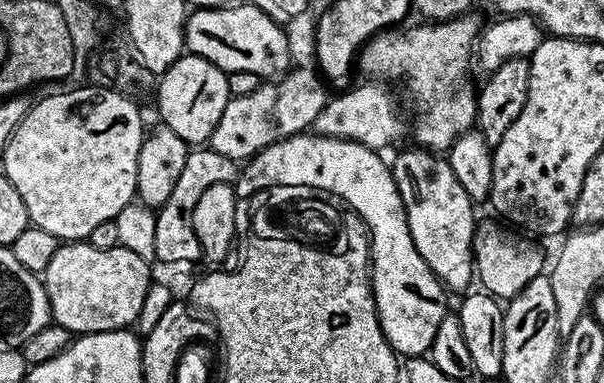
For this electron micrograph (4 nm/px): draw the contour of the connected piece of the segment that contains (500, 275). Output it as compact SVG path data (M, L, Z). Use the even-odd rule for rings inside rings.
M497 222L476 223L473 232L473 261L479 267L479 282L481 278L485 285L482 287L494 298L508 300L523 292L531 280L542 277L547 258L545 262L544 252L533 243L536 241L532 237L522 236L516 229Z

